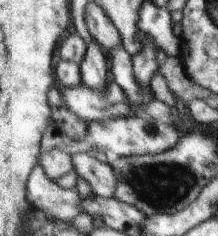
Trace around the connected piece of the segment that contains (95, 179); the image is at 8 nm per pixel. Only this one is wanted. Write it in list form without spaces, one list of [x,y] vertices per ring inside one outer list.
[[[87,153],[75,154],[73,157],[78,176],[87,181],[94,195],[106,199],[116,198],[119,181],[113,165],[101,163]]]

